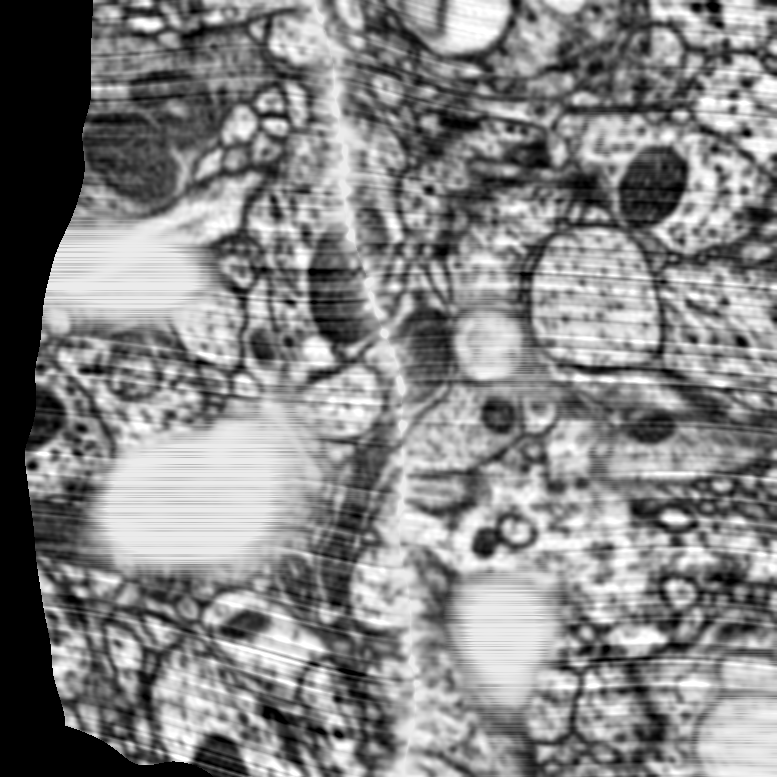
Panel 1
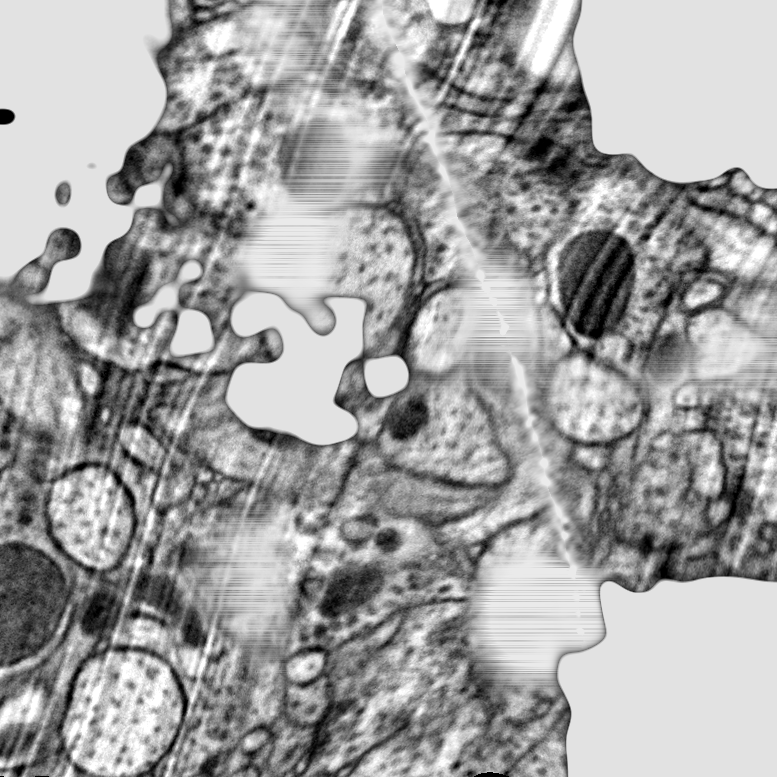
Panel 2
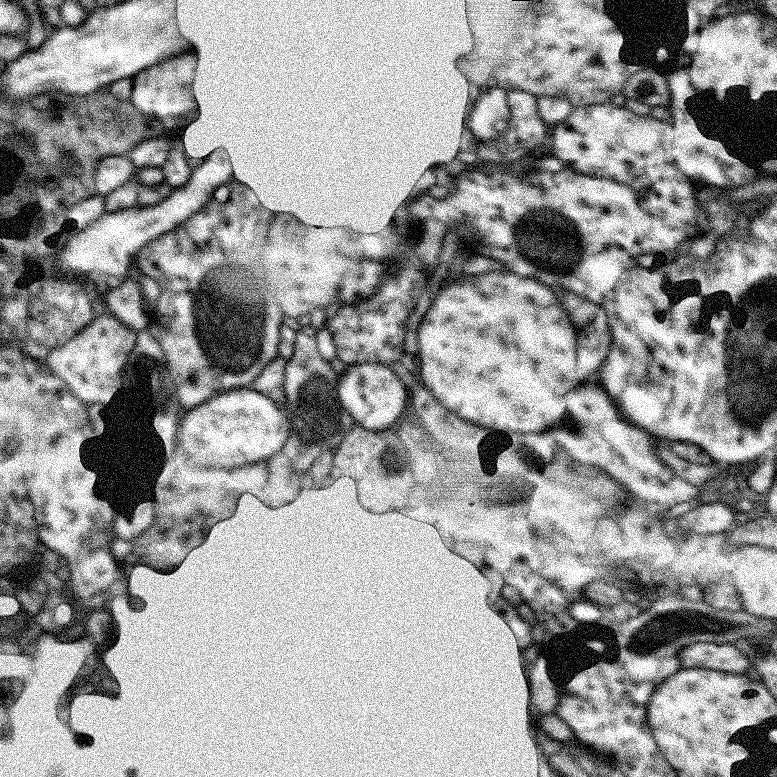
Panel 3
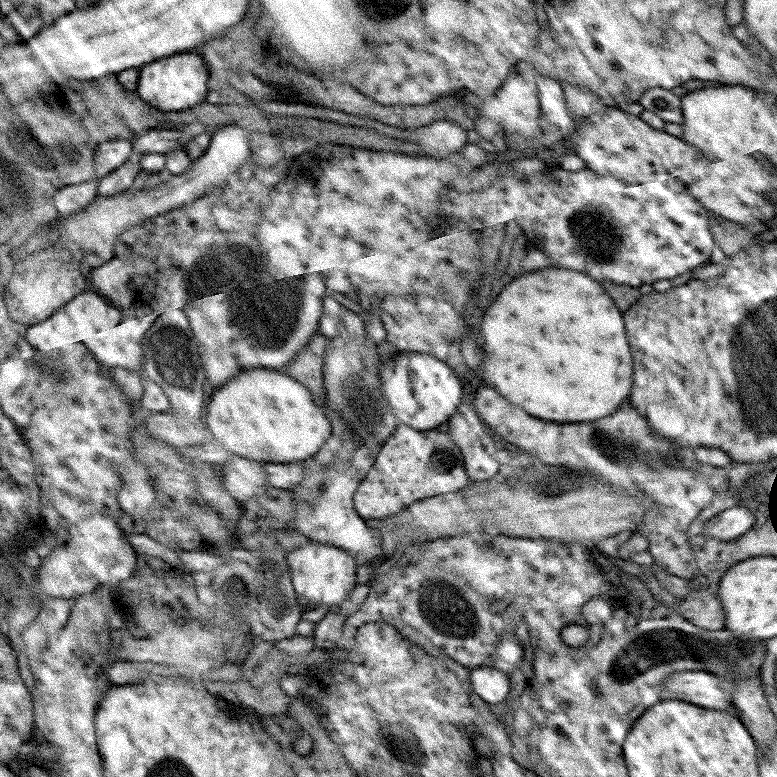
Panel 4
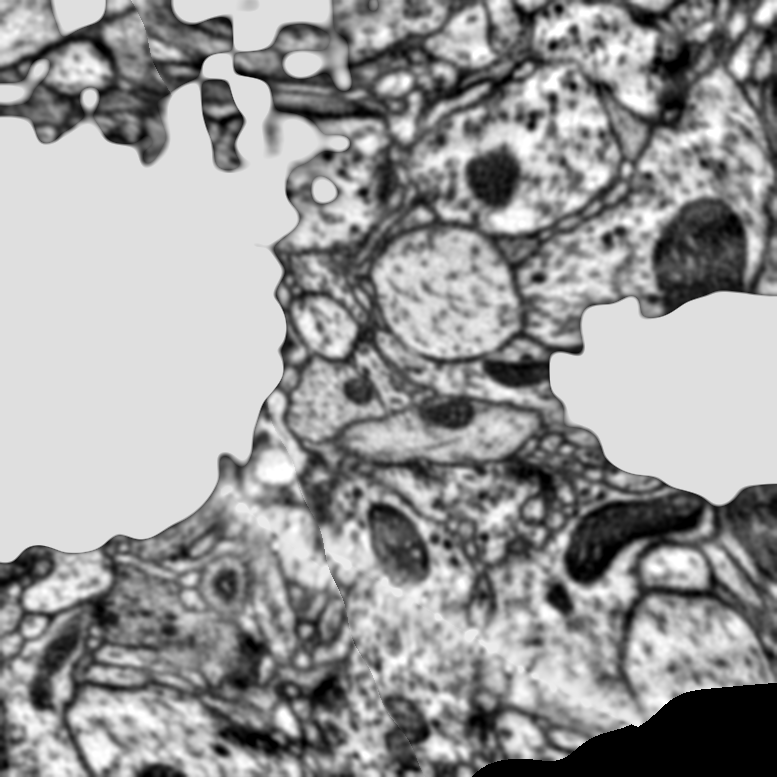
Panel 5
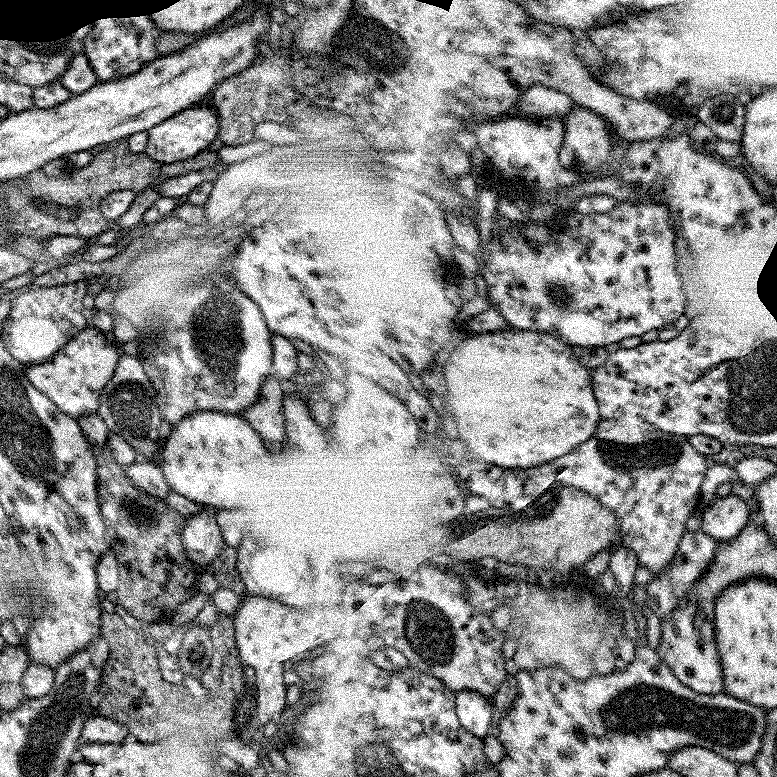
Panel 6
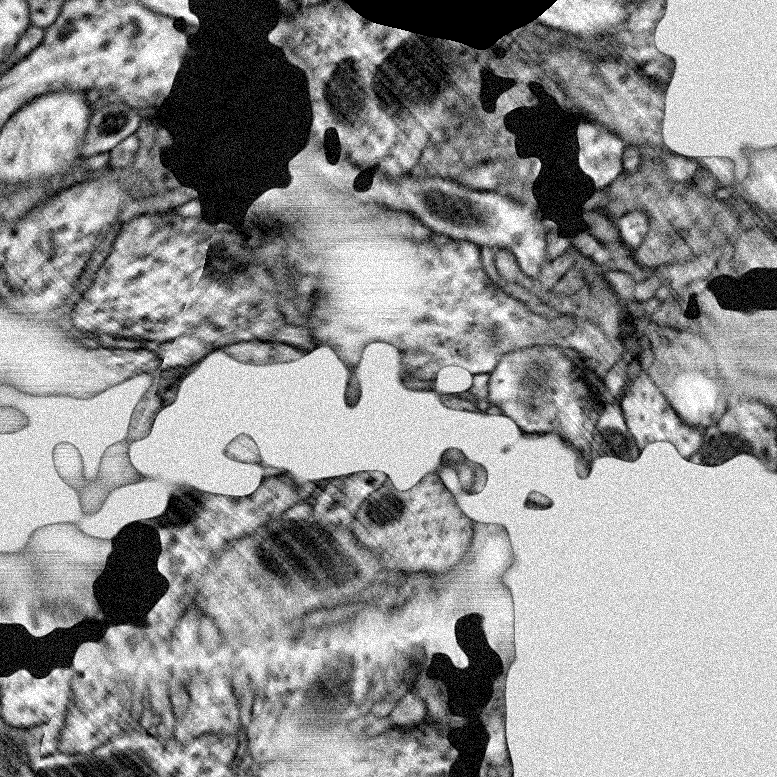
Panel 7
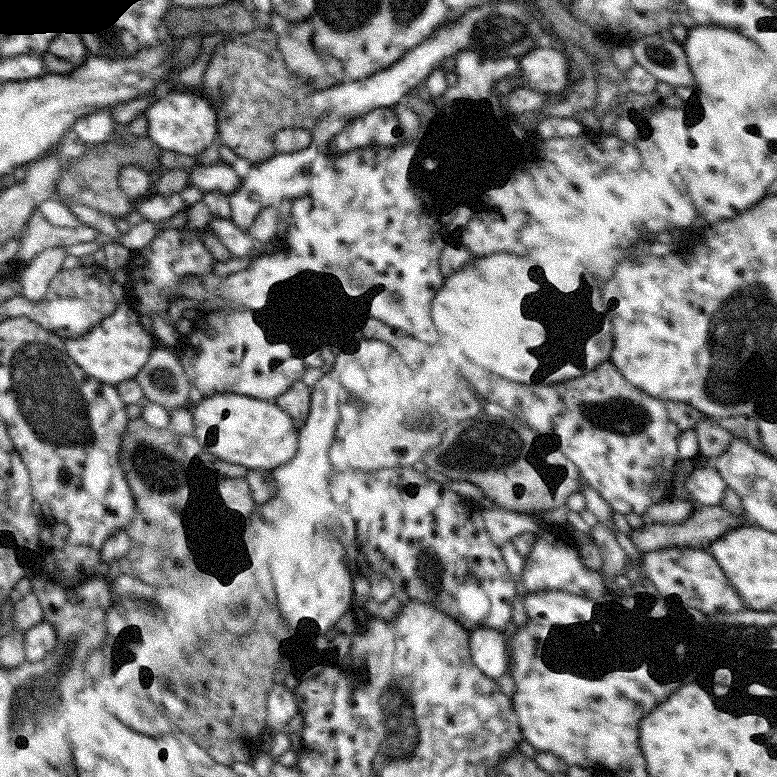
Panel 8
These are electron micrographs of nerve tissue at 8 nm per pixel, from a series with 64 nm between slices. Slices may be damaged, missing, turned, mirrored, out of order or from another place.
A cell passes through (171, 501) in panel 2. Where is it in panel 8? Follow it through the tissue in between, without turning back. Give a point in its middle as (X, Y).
(622, 443)

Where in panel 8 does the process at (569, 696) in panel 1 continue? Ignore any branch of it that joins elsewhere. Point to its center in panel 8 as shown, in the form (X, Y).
(488, 648)

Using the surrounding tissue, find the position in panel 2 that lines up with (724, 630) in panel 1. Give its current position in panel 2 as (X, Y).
(178, 604)

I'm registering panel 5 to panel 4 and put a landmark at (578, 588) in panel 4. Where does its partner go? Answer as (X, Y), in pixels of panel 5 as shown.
(510, 497)

